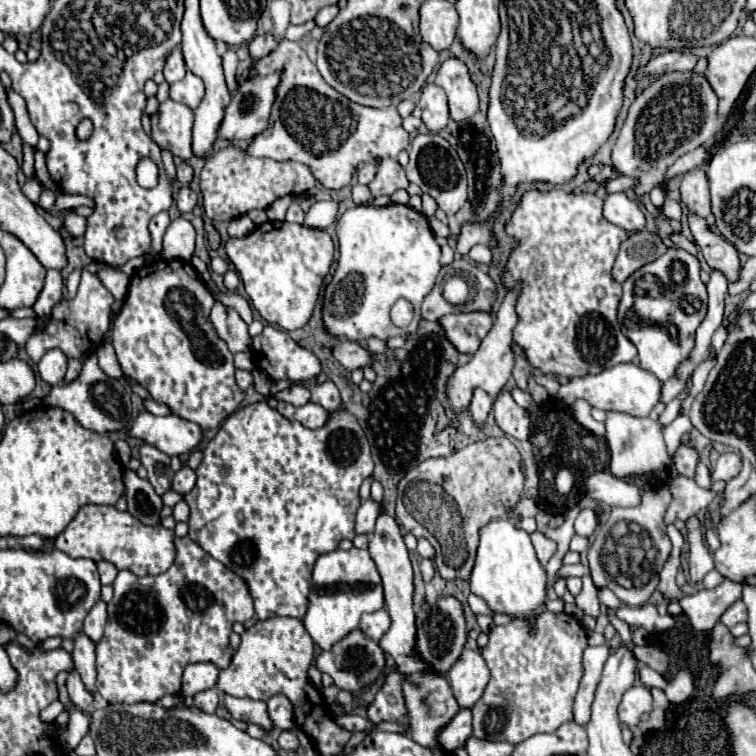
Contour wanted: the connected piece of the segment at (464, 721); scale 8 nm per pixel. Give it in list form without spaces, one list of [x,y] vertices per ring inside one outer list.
[[[460,709],[454,719],[442,731],[438,733],[438,743],[446,751],[456,751],[458,747],[464,747],[466,739],[472,735],[472,709]]]

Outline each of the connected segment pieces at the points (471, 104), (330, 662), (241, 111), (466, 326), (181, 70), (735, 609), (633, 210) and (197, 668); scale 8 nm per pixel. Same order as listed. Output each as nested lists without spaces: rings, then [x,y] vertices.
[[[460,59],[444,61],[436,73],[434,83],[446,91],[450,117],[454,121],[466,121],[476,113],[478,105],[476,85],[470,79],[468,67]]]
[[[356,629],[350,635],[346,635],[342,641],[338,641],[330,651],[320,653],[320,657],[316,659],[316,667],[322,673],[328,673],[334,679],[336,687],[354,693],[370,685],[384,671],[384,653],[376,641],[368,639],[362,631]]]
[[[270,73],[270,75],[254,75],[250,79],[246,79],[238,91],[232,95],[230,105],[226,107],[226,115],[220,127],[220,139],[228,139],[228,141],[242,141],[242,139],[252,139],[254,135],[262,133],[268,127],[268,119],[270,119],[270,107],[274,103],[274,95],[276,95],[276,87],[280,83],[280,73]]]
[[[482,311],[456,313],[456,315],[444,315],[442,319],[438,319],[438,323],[446,339],[454,343],[454,349],[458,353],[476,353],[480,341],[492,327],[492,315]]]
[[[176,47],[170,57],[166,59],[166,65],[164,65],[164,79],[168,83],[176,83],[178,79],[182,79],[186,73],[186,67],[184,67],[184,59],[182,59],[182,53],[180,53],[180,47]]]
[[[736,601],[736,603],[722,615],[720,621],[722,621],[726,627],[734,627],[736,623],[746,621],[746,605],[744,605],[744,601]]]
[[[626,193],[608,195],[608,199],[604,201],[604,217],[628,233],[642,231],[646,225],[646,217],[644,217],[642,209]]]
[[[194,663],[194,665],[188,665],[184,669],[182,691],[180,693],[184,697],[188,697],[188,695],[194,697],[200,691],[216,687],[218,673],[220,673],[220,669],[214,663]]]

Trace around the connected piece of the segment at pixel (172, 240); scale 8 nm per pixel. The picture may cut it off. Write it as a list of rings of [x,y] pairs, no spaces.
[[[178,217],[168,225],[164,233],[162,257],[190,261],[192,253],[194,253],[194,227],[190,221]]]

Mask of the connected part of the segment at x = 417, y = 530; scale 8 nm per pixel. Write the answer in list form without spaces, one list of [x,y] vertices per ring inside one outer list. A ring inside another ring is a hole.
[[[398,497],[398,505],[396,505],[396,517],[398,517],[398,521],[400,521],[400,525],[404,527],[404,529],[408,529],[414,537],[424,537],[424,539],[428,539],[432,546],[435,549],[435,566],[436,566],[436,549],[440,549],[440,545],[438,545],[438,541],[406,511],[406,507],[404,507],[404,503],[402,503],[402,499]]]

